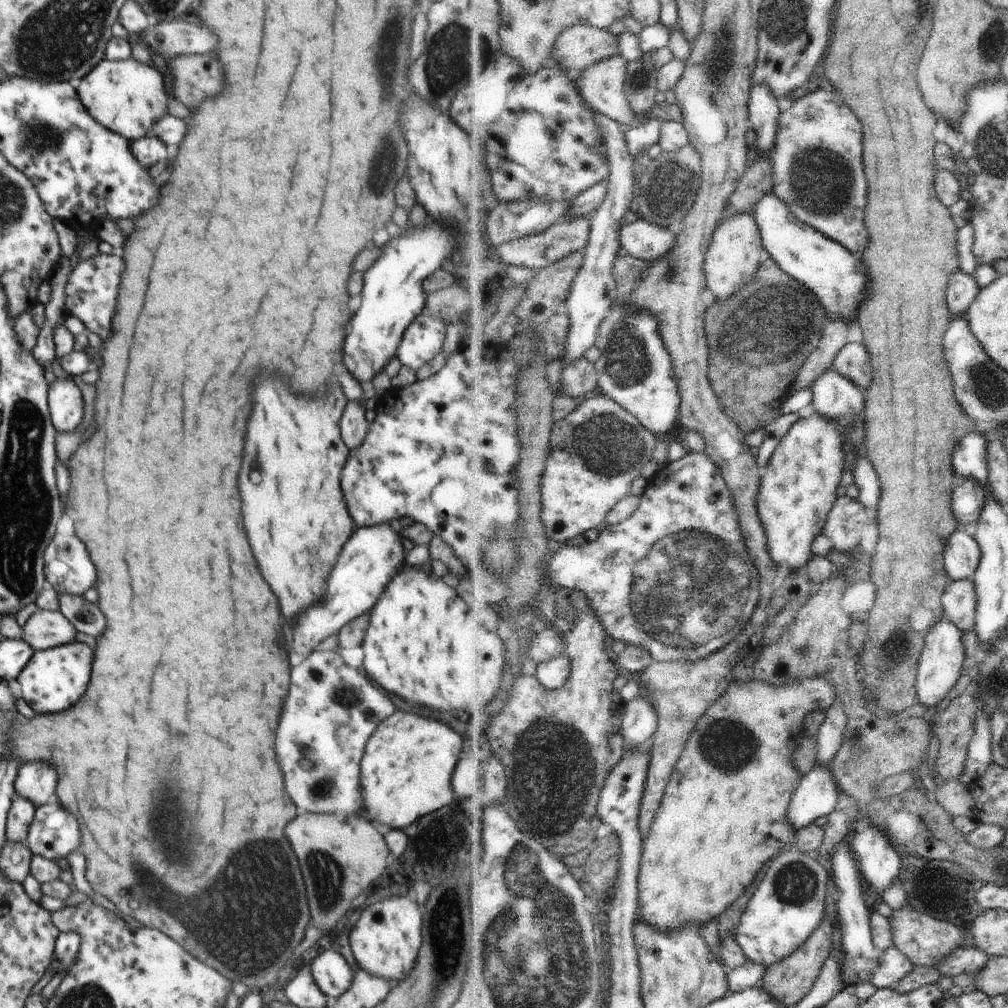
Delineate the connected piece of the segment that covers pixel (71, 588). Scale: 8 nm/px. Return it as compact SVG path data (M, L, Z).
M56 533L54 538L44 550L44 572L47 578L47 586L54 589L58 594L66 592L74 596L82 596L88 588L96 586L96 568L84 548L84 544L72 535Z

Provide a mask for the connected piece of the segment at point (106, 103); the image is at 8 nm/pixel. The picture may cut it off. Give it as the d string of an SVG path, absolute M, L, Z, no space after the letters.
M132 57L127 60L102 59L86 76L80 79L76 94L88 114L126 140L138 140L148 128L166 116L168 92L164 87L164 76L153 64L140 64Z

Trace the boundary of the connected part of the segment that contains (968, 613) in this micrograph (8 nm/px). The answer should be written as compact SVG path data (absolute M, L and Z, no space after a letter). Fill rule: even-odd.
M972 577L951 581L941 596L946 617L962 632L973 628L976 622L977 592Z

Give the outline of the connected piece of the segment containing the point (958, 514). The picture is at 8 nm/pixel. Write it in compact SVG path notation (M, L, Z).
M964 480L954 492L954 516L958 524L976 522L984 508L984 488L978 480Z

